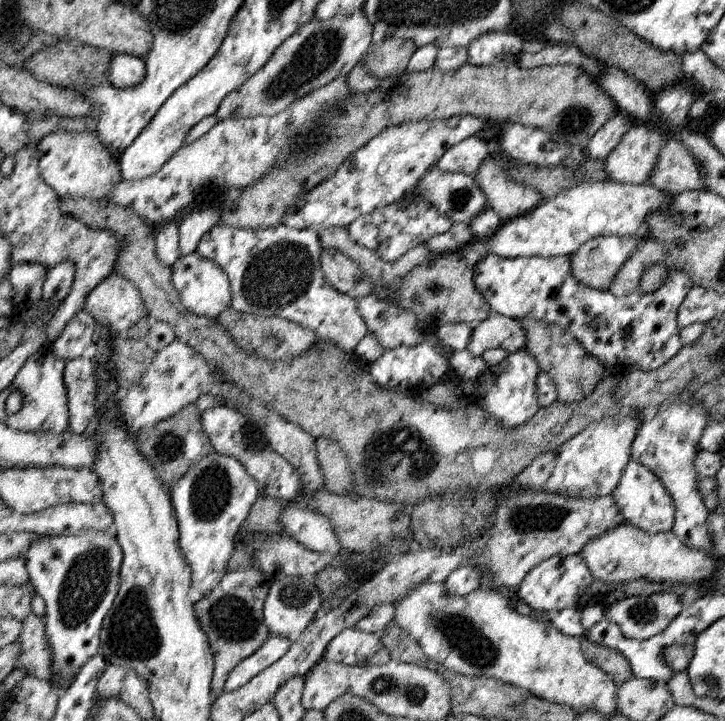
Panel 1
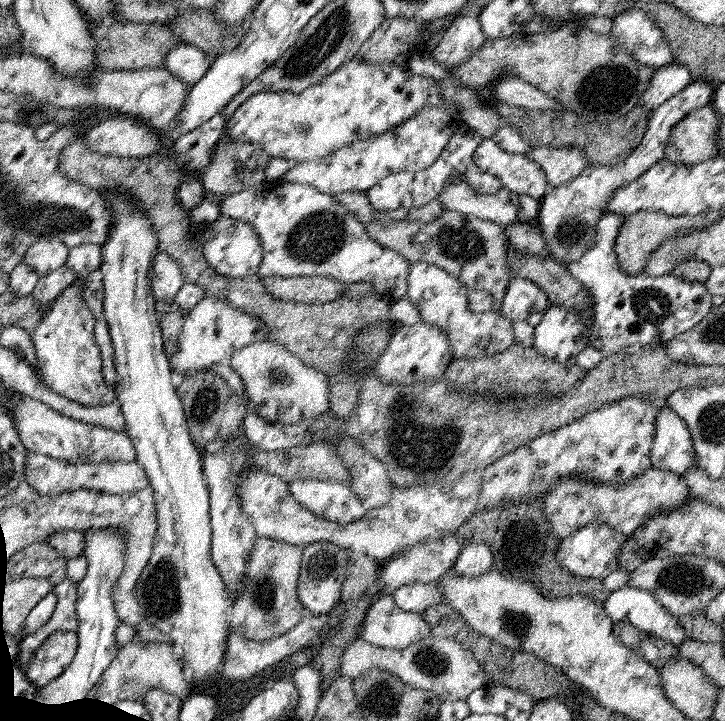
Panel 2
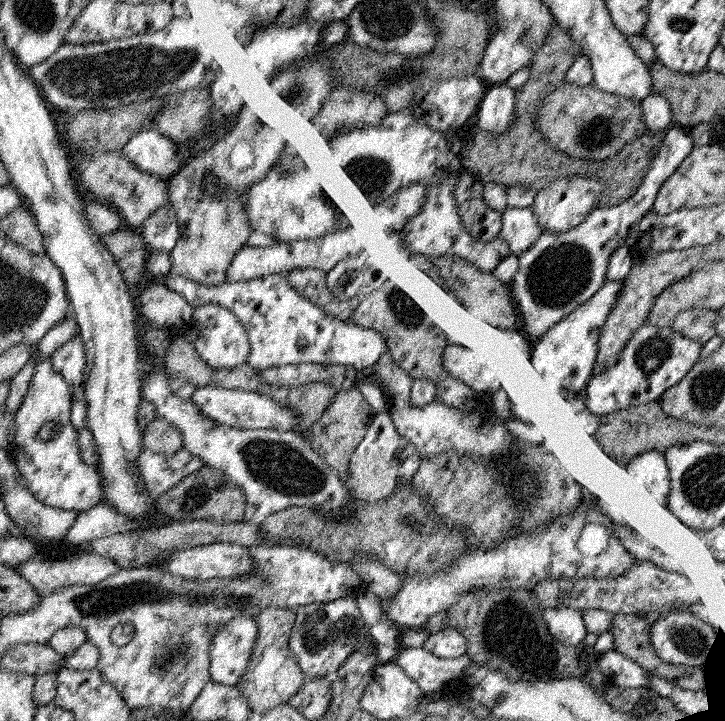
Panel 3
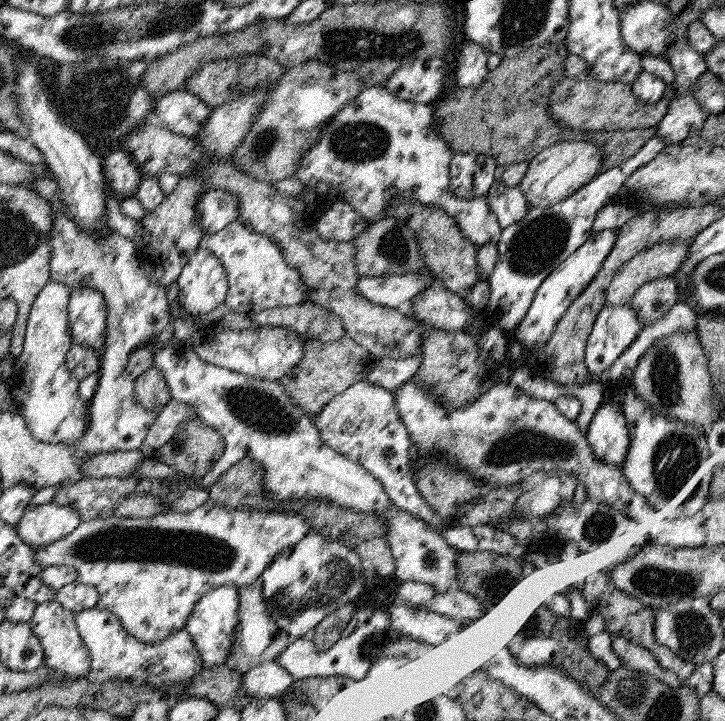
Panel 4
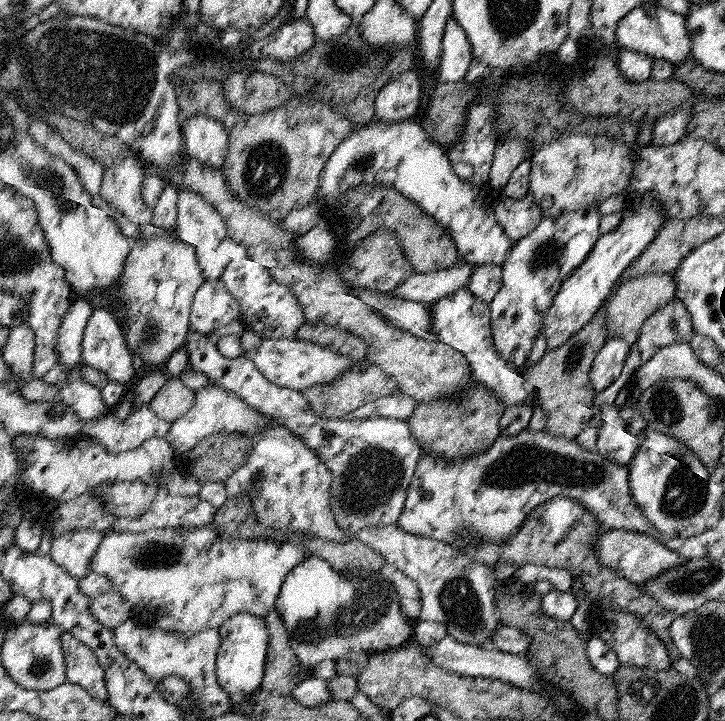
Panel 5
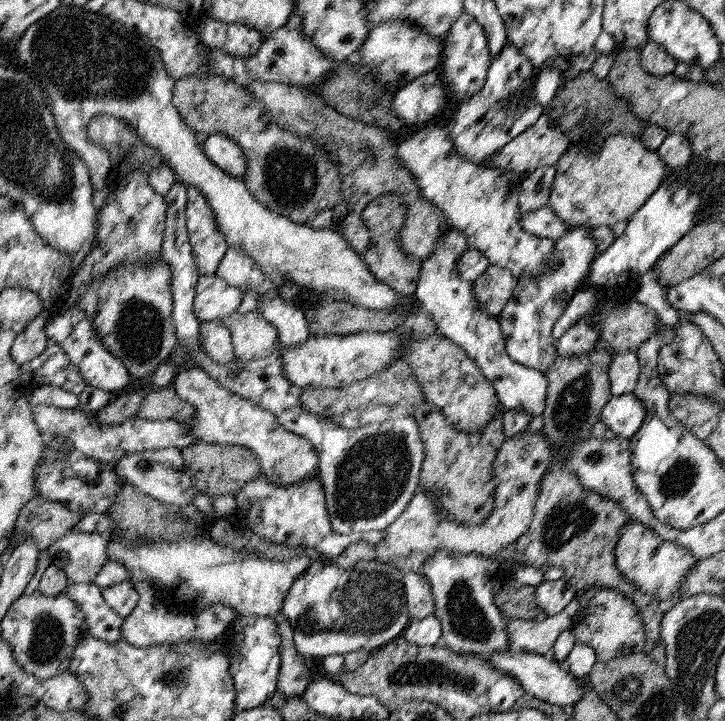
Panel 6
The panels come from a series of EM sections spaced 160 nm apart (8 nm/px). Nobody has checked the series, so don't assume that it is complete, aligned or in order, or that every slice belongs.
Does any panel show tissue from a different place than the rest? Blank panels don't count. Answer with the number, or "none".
none

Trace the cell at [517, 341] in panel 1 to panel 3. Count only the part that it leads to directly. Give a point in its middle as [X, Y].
[485, 371]

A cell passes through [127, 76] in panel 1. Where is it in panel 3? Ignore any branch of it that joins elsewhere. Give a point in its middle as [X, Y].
[151, 151]

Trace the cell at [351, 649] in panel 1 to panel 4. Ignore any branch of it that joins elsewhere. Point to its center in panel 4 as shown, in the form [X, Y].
[347, 658]

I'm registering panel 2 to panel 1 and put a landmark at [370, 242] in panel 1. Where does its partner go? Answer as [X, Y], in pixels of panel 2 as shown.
[405, 205]

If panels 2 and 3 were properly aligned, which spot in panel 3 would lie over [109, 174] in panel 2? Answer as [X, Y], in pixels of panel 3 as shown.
[77, 257]

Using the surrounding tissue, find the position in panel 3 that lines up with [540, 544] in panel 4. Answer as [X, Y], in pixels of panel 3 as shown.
[556, 591]

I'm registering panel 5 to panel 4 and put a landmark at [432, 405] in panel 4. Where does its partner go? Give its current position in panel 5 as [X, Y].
[439, 429]

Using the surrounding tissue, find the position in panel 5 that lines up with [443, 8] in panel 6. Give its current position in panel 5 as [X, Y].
[410, 12]

